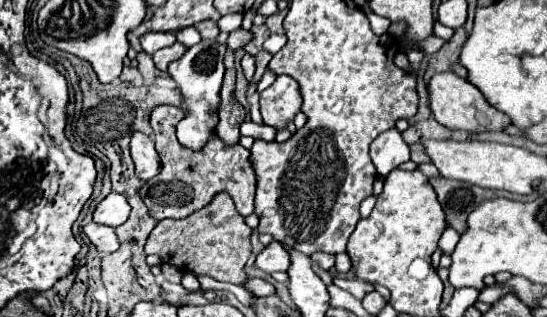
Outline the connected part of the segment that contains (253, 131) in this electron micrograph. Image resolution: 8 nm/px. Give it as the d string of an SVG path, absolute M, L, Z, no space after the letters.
M245 121L245 125L241 125L241 135L249 135L253 139L265 139L267 137L267 127L265 125L257 125L253 121Z

